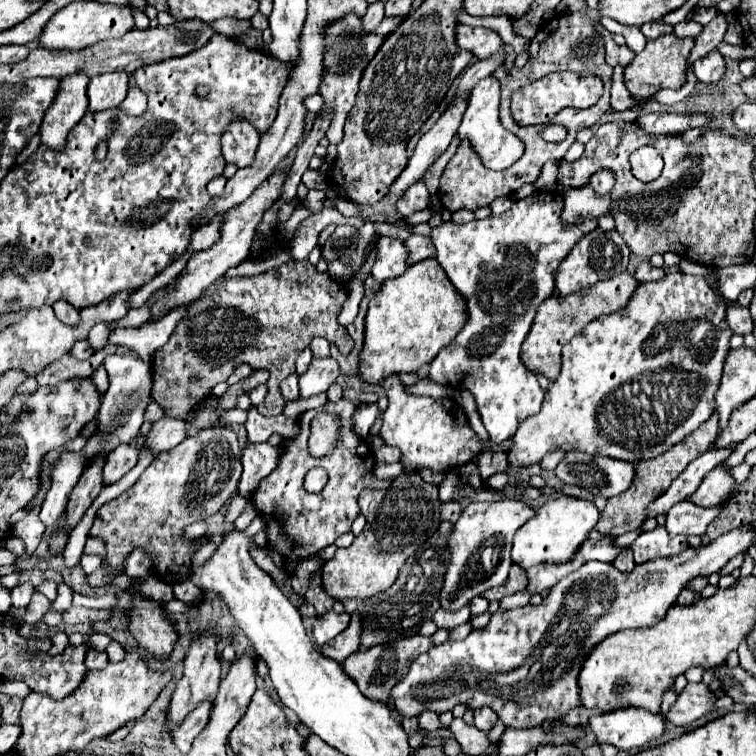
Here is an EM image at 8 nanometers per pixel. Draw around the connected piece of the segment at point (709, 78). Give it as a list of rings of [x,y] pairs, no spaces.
[[[713,50],[713,54],[707,54],[693,64],[693,72],[703,84],[717,84],[725,74],[725,60],[717,50]]]

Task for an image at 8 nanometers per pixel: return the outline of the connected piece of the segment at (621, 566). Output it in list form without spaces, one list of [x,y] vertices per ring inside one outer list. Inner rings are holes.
[[[623,550],[617,558],[617,562],[613,562],[613,566],[619,570],[619,572],[631,572],[635,568],[635,562],[633,558],[629,558],[629,550]]]

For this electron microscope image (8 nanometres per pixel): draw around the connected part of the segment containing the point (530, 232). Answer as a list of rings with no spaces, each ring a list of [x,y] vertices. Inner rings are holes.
[[[537,190],[523,200],[515,200],[513,206],[499,216],[489,216],[485,220],[471,220],[467,224],[443,222],[441,226],[433,228],[429,234],[437,250],[435,254],[437,262],[447,272],[447,278],[451,280],[455,290],[467,302],[467,322],[461,328],[461,332],[455,336],[455,340],[447,346],[447,350],[439,352],[437,358],[431,362],[427,378],[437,384],[461,386],[469,390],[475,398],[477,412],[483,420],[483,426],[489,432],[489,440],[495,444],[501,444],[503,440],[511,438],[513,430],[517,430],[521,420],[541,410],[541,402],[545,394],[537,382],[537,376],[523,366],[519,358],[519,350],[533,324],[537,306],[545,298],[553,296],[555,292],[553,274],[557,270],[557,264],[561,264],[561,258],[569,254],[573,242],[577,242],[581,234],[597,228],[597,219],[585,219],[578,224],[563,224],[559,218],[561,206],[563,204],[559,204],[557,194]]]

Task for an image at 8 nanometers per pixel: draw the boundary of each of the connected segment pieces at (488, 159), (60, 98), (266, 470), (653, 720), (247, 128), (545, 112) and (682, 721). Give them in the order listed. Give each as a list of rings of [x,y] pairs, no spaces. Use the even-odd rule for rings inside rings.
[[[487,76],[483,80],[479,80],[477,86],[473,88],[461,128],[457,130],[457,138],[467,140],[471,144],[471,148],[479,154],[483,166],[489,170],[505,170],[511,164],[515,164],[523,154],[523,142],[501,126],[497,114],[499,114],[499,86],[493,76]]]
[[[71,74],[59,80],[59,90],[53,104],[47,108],[41,122],[41,142],[53,150],[65,148],[69,130],[87,112],[87,84],[89,76]]]
[[[267,442],[265,444],[247,444],[243,458],[241,458],[243,474],[241,474],[241,482],[239,482],[239,494],[243,498],[251,500],[259,482],[277,468],[279,456],[281,456],[281,448],[275,448]]]
[[[619,708],[593,716],[589,728],[599,742],[613,744],[619,750],[635,750],[657,740],[665,730],[665,722],[663,716],[641,708]]]
[[[235,118],[221,136],[223,158],[227,162],[237,164],[239,168],[249,166],[255,158],[255,150],[259,146],[259,132],[245,118]]]
[[[553,72],[535,80],[513,92],[511,114],[513,120],[521,126],[545,126],[549,124],[559,110],[563,108],[591,108],[603,94],[601,78],[585,72]]]
[[[687,684],[681,694],[677,694],[675,704],[667,712],[667,722],[673,726],[689,726],[703,714],[715,708],[715,694],[707,684]]]

